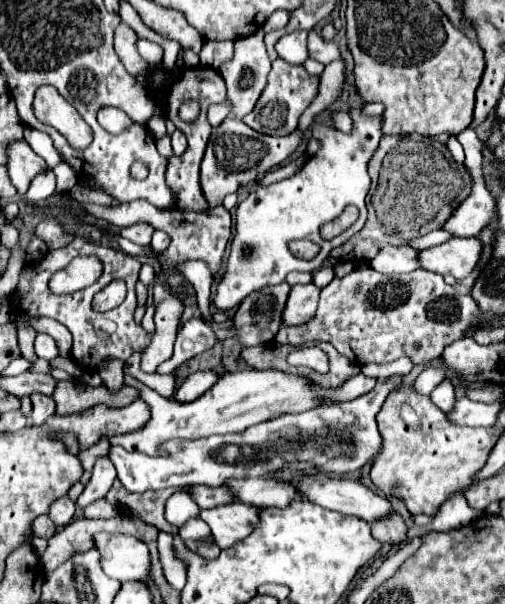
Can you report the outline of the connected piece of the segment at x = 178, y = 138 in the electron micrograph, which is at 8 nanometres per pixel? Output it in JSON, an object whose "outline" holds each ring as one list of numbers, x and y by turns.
{"outline":[[175,130,171,134,171,138,173,138,173,156,181,156,187,150,187,138,185,138,185,134,181,130]]}

